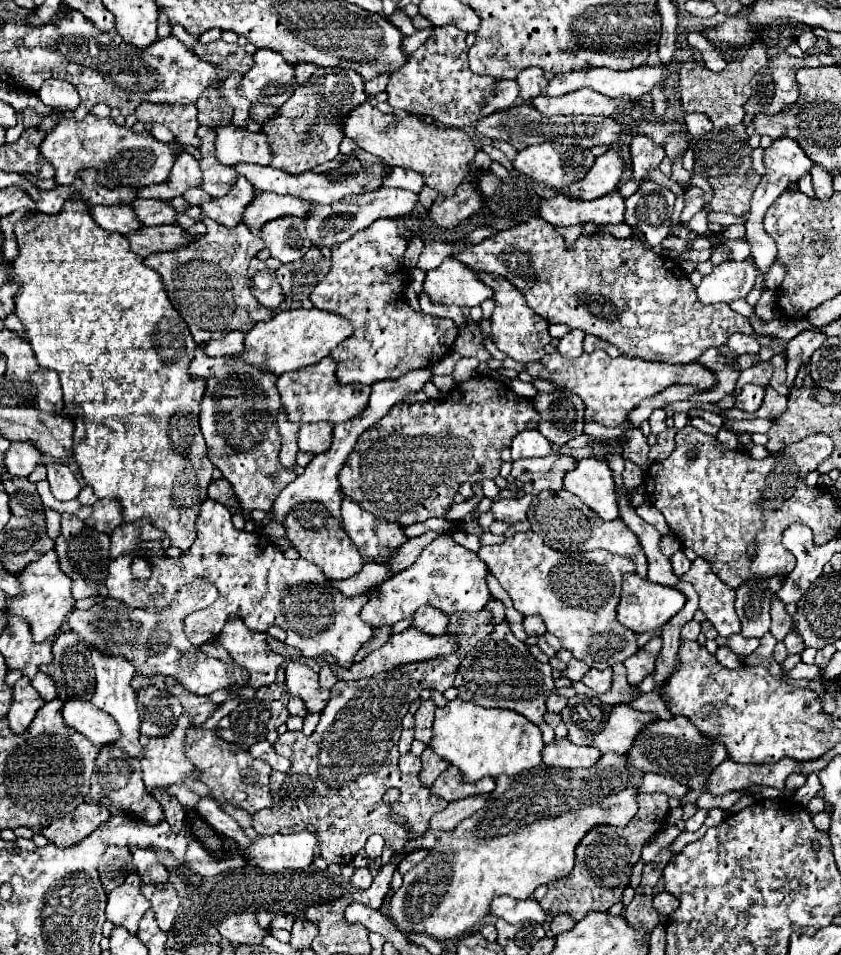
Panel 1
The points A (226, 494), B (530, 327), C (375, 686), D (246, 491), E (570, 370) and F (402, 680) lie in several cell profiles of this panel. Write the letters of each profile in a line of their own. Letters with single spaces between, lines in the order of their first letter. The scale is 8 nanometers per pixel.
A
B
C F
D
E

